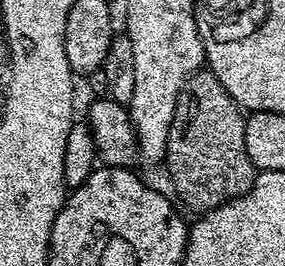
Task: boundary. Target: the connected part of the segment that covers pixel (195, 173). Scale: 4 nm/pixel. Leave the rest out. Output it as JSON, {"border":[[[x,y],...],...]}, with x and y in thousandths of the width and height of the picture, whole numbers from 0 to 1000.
{"border":[[[733,263],[681,271],[656,289],[649,323],[621,368],[621,414],[607,414],[607,459],[593,474],[579,635],[614,688],[611,733],[646,752],[684,805],[744,797],[807,752],[828,752],[888,699],[902,639],[860,564],[860,421],[796,350],[789,323]]]}

